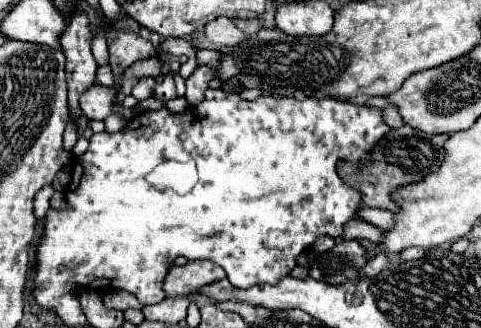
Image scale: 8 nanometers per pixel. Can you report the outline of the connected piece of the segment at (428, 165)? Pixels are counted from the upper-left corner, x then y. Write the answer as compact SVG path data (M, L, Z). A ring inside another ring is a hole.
M407 124L403 128L391 130L385 140L381 140L377 144L377 148L373 150L373 164L365 164L359 172L359 168L355 164L347 164L347 162L339 162L337 170L339 176L343 178L343 182L347 182L351 188L359 190L363 194L363 204L371 206L371 208L383 208L383 210L399 210L397 202L391 198L393 192L397 192L399 188L413 184L413 182L421 182L427 174L437 172L437 168L441 168L441 160L445 158L443 152L443 144L447 142L449 134L433 134L429 136L427 132L417 132L415 128L409 128Z

